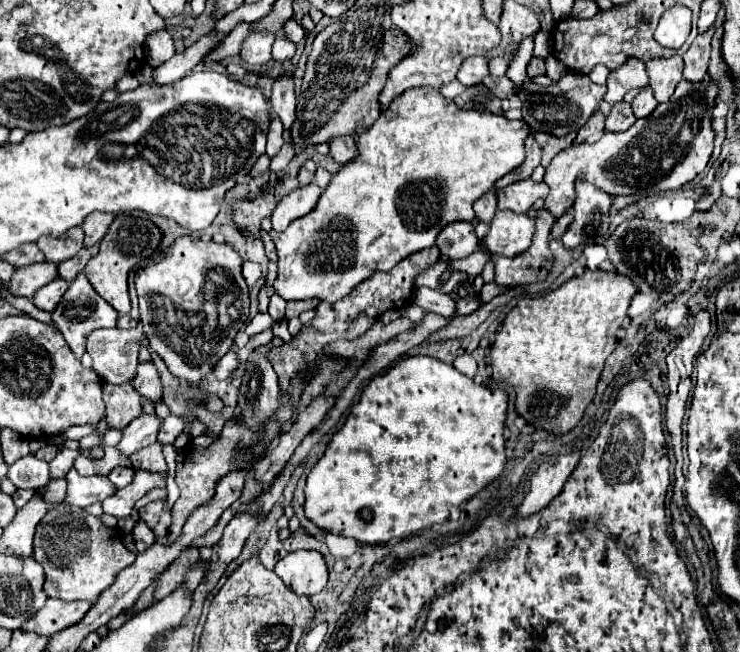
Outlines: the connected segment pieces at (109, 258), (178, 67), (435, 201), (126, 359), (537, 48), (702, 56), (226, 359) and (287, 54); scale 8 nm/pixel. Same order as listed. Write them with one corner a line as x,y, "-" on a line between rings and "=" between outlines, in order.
116,215
112,221
108,233
100,241
100,251
94,255
86,265
86,275
90,283
96,287
96,293
106,299
118,313
128,315
130,313
130,297
128,297
128,271
138,265
142,259
148,259
160,245
162,231
150,221
134,215
=
204,35
198,43
194,43
192,47
184,49
182,53
170,57
168,61
164,61
160,67
156,67
152,71
152,79
158,85
168,85
168,83
176,83
178,79
182,79
186,73
192,71
192,67
196,63
200,63
204,59
204,55
214,49
214,45
218,45
222,39
216,39
214,35
=
434,87
408,89
394,97
370,127
358,123
358,155
332,175
316,207
308,215
294,219
286,231
270,231
278,253
276,293
286,301
318,299
334,303
374,271
390,271
410,253
432,247
444,223
472,221
474,201
522,163
526,135
530,135
530,131
524,121
508,121
490,111
458,109
452,99
442,97
=
142,327
132,329
96,329
88,337
88,353
94,359
94,371
106,383
130,383
136,377
138,351
142,347
=
538,31
534,39
534,55
550,55
550,33
=
714,25
700,33
690,49
684,53
684,77
686,79
704,79
708,63
710,63
710,39
714,35
=
228,351
212,369
212,375
216,379
230,379
232,371
238,367
238,361
236,361
236,353
234,351
=
276,37
274,47
272,47
272,59
274,61
280,61
280,63
282,61
288,61
288,59
294,57
294,53
296,53
296,45
290,39

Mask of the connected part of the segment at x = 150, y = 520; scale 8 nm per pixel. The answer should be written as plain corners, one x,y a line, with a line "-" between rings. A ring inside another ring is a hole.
156,499
152,503
148,503
146,507
140,509
140,519
144,519
150,527
154,527
160,519
160,515
164,513
164,507
166,507
166,501
164,499

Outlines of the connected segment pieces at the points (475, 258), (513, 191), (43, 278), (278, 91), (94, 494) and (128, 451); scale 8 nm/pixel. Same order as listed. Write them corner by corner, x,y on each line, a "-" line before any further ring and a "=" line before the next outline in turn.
474,251
470,257
464,257
464,259
446,259
446,267
450,271
462,271
470,277
482,273
482,267
484,263
488,263
492,259
492,255
486,255
484,251
=
532,179
512,183
504,187
502,191
496,191
498,197
498,209
510,209
514,213
526,213
532,209
534,201
545,199
549,193
549,187
542,181
534,183
=
52,261
30,263
28,267
18,267
10,279
10,291
14,295
32,297
42,285
54,281
58,277
58,265
=
284,75
274,81
270,101
272,101
272,111
282,119
284,129
290,129
290,125
296,119
296,113
294,113
296,97
294,97
294,85
290,75
=
70,469
66,475
66,497
64,497
64,505
72,505
72,507
88,507
90,503
96,501
104,501
108,495
112,495
116,491
114,483
110,483
106,477
82,477
76,473
76,469
=
152,413
152,415
138,415
126,429
124,429
124,437
122,441
118,443
118,449
124,453
124,455
132,455
136,453
138,449
154,443
158,431
162,427
162,419

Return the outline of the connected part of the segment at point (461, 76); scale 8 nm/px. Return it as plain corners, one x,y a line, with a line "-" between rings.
470,57
470,59
466,59
466,61
462,63
456,79
458,79
462,85
470,87
470,85
474,85
474,83
480,83
488,73
490,73
490,71
488,71
488,61
486,61
484,57

